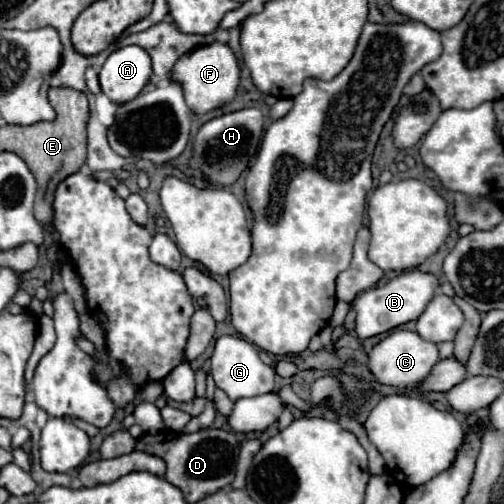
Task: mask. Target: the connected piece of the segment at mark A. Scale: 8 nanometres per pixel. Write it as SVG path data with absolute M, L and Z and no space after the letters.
M125 46L115 50L99 72L99 84L103 94L113 102L133 100L153 74L151 58L141 46Z

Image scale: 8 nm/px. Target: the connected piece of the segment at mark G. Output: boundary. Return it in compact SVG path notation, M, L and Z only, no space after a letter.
M221 336L217 340L211 356L211 372L217 388L221 388L233 402L239 398L259 396L275 390L275 370L261 362L259 352L255 350L253 344L235 336Z

